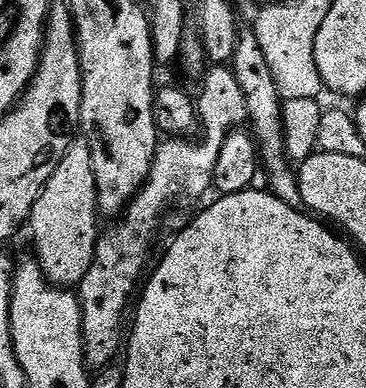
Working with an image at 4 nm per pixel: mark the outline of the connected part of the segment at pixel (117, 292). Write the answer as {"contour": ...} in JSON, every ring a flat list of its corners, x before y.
{"contour":[[209,68,202,78,202,84,204,86,200,89,200,98,197,96,194,101,202,126,198,139,165,140,165,145,163,142,157,148,148,181,140,188,135,199,129,201,122,216,113,220,109,224,112,226,96,238,90,271,86,271,78,286,84,359,89,370,105,369,117,360,115,357,119,353,121,356,122,346,126,341,126,318,129,316,134,294,149,268,148,256,152,253,152,240,155,239,156,232,161,232,164,214,169,208,168,201,175,197,200,197,207,189,209,191,213,188,212,176,222,143,226,142,229,132,241,128,248,120,246,99,231,68]]}

